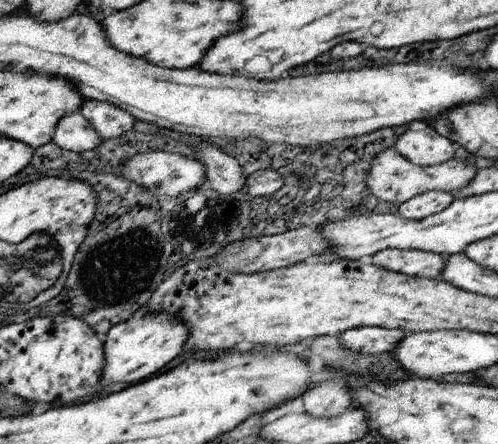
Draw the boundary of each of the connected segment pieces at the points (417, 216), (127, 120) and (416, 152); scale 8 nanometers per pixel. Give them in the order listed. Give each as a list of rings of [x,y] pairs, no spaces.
[[[439,190],[423,192],[421,196],[413,196],[405,204],[401,204],[397,208],[397,214],[405,220],[423,220],[427,216],[441,214],[455,198],[457,198],[455,194],[447,194],[447,192],[439,192]]]
[[[85,100],[79,112],[91,122],[91,126],[97,130],[101,140],[125,134],[135,120],[133,114],[119,108],[117,104],[99,102],[99,100]]]
[[[407,130],[403,132],[393,146],[403,158],[417,166],[439,166],[453,156],[453,144],[449,138],[429,130]]]

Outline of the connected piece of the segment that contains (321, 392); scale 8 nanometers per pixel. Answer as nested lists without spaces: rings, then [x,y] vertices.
[[[325,382],[301,394],[303,412],[315,418],[335,418],[353,406],[351,390],[343,382]]]

